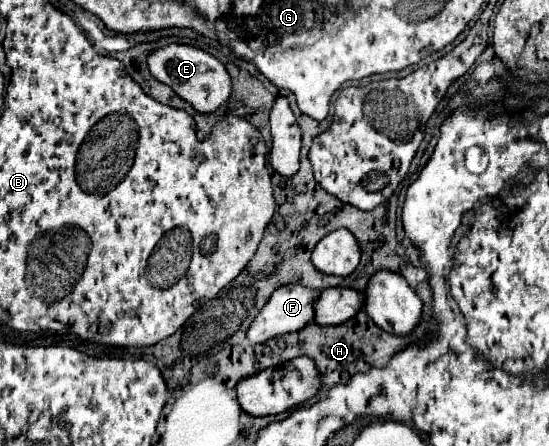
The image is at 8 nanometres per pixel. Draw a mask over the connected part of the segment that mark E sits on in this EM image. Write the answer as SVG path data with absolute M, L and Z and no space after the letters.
M170 44L148 56L148 66L154 78L168 84L182 100L192 104L200 114L212 114L228 102L232 94L232 78L226 66L212 54L186 44Z

